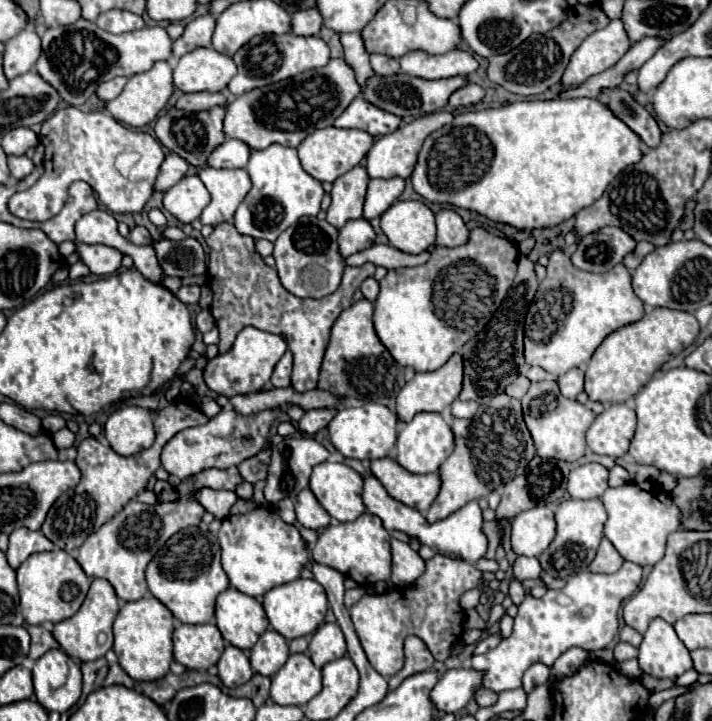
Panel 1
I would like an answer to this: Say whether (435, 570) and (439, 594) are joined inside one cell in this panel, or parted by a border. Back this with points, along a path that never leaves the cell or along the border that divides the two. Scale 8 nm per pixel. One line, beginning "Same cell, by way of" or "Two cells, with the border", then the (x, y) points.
Same cell, by way of (428, 583)

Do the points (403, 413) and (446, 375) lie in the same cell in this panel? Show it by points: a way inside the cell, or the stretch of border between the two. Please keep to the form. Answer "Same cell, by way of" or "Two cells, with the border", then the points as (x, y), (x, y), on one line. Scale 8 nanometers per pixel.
Same cell, by way of (428, 397)

